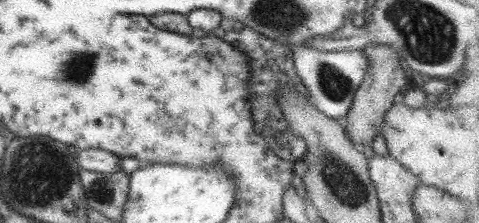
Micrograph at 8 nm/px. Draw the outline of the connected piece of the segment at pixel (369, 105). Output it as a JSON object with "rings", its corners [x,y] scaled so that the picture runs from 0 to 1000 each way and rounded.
{"rings":[[[779,197],[758,215],[758,247],[768,269],[768,305],[758,336],[754,386],[737,422],[737,444],[720,525],[718,592],[724,596],[729,632],[745,664],[758,650],[779,650],[785,605],[802,556],[802,507],[820,462],[820,430],[833,417],[833,395],[848,377],[846,345],[852,318],[843,305],[833,251],[812,224],[808,206]]]}

